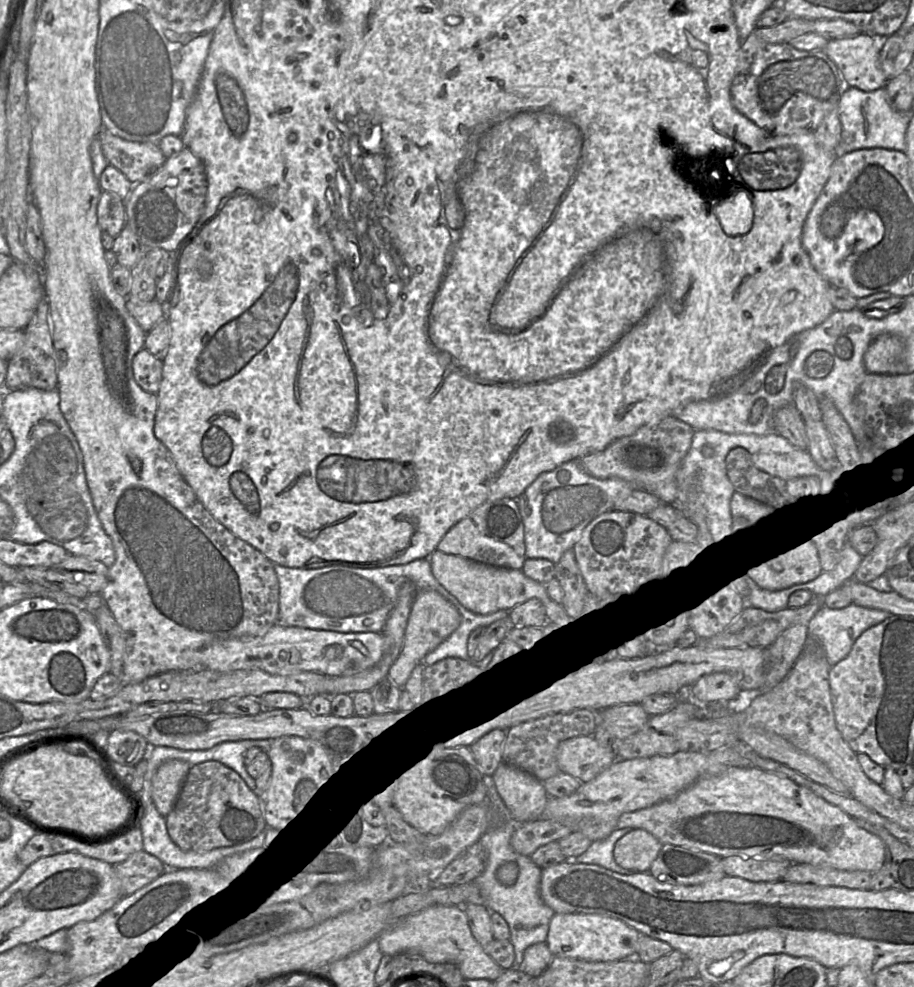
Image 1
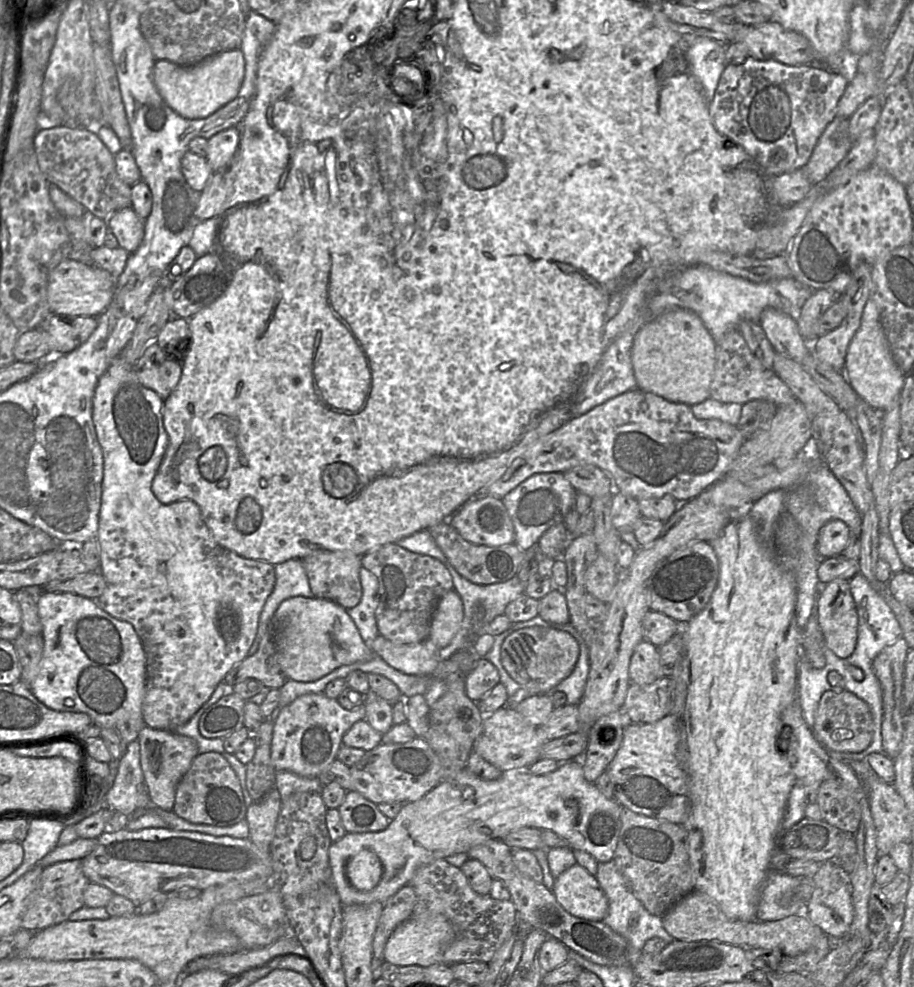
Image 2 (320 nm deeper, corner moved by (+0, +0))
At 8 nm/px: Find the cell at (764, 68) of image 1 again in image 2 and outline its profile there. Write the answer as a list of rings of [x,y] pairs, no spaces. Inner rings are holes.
[[[748,56],[740,65],[725,67],[709,104],[709,113],[721,135],[741,146],[774,177],[807,164],[818,139],[836,118],[838,102],[848,83],[843,74],[822,65],[789,66],[776,60],[758,60]]]

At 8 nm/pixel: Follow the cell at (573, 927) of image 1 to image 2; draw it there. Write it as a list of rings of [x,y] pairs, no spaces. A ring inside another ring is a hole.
[[[575,863],[554,879],[553,889],[560,905],[571,915],[591,921],[603,921],[608,899],[597,879]]]

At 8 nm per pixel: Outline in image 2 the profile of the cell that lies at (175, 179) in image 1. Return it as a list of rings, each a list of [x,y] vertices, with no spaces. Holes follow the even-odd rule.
[[[237,126],[223,130],[208,139],[206,159],[215,173],[226,167],[234,157],[239,146]]]

